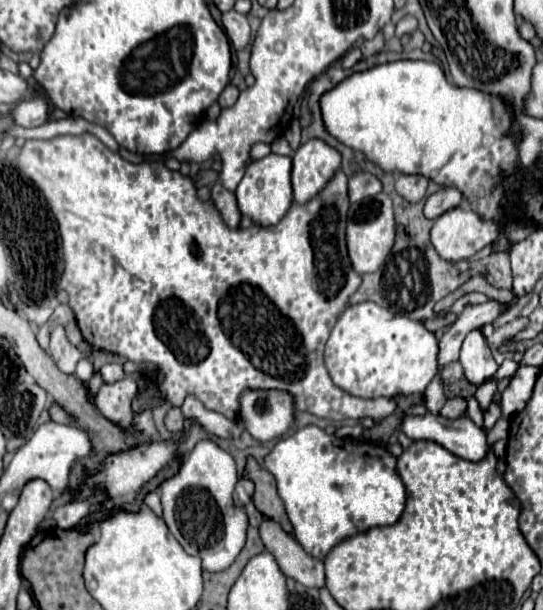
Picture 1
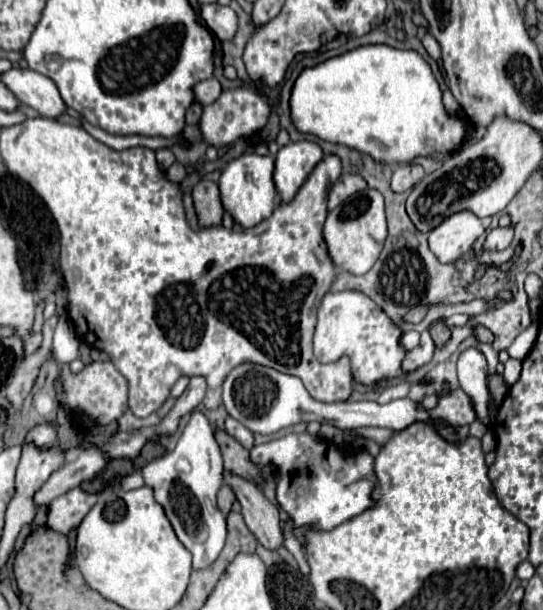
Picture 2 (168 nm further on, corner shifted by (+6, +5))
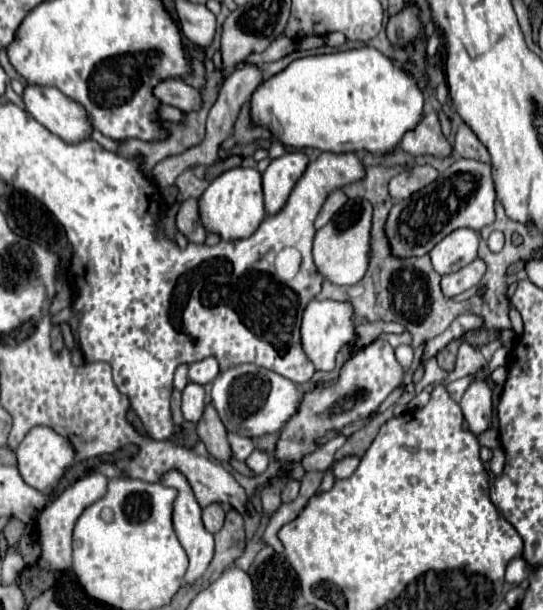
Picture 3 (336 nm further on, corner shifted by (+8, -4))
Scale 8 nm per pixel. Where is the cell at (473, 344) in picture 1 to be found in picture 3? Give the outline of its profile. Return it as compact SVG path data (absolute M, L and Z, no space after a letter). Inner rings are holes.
M473 380L459 404L473 434L481 434L491 426L491 388L485 380Z

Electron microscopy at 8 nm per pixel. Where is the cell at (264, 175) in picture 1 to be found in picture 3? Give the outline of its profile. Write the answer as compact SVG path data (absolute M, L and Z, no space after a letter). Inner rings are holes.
M231 168L217 176L199 198L199 214L209 232L219 232L223 240L247 238L265 218L261 172L255 168Z

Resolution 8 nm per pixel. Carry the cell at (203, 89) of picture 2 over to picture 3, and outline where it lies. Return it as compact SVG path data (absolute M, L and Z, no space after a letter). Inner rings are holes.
M165 80L155 88L155 96L169 106L179 108L181 112L189 114L193 110L199 110L203 106L201 92L183 80Z

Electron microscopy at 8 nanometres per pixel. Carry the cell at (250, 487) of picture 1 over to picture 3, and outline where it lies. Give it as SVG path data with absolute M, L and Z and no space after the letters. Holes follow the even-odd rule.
M209 504L207 508L203 508L203 524L209 532L219 532L221 526L225 522L225 510L221 508L221 504Z

